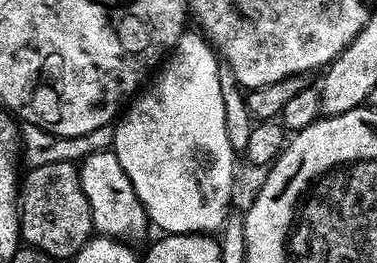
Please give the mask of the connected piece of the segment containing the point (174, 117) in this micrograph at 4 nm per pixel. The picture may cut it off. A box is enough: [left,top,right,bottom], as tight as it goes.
[110,29,237,235]

